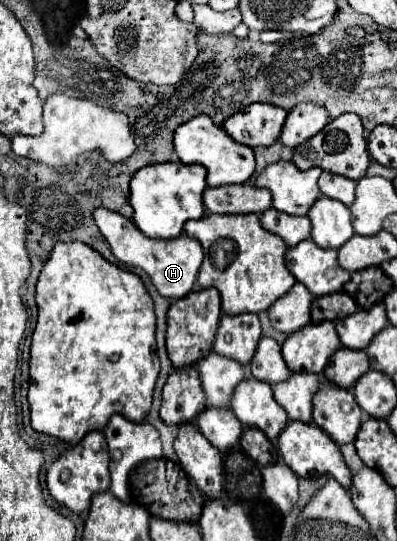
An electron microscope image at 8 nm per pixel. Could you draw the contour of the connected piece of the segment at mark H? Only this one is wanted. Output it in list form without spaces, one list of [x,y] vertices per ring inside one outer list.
[[[96,208],[94,210],[94,220],[96,220],[96,226],[100,228],[100,232],[104,234],[104,238],[108,240],[114,256],[126,266],[142,268],[150,276],[152,284],[156,286],[156,290],[164,298],[180,300],[194,290],[196,276],[198,276],[198,270],[202,266],[202,260],[204,260],[204,250],[202,250],[198,240],[190,238],[188,234],[180,234],[178,238],[172,238],[170,242],[146,238],[134,226],[134,222],[130,218],[124,218],[118,212],[112,212],[112,210],[106,210],[106,208]]]

